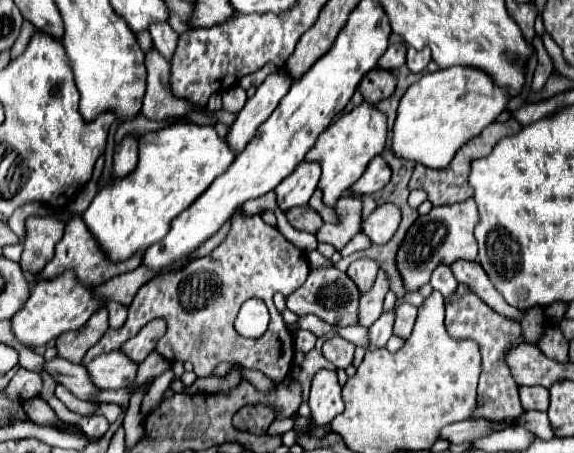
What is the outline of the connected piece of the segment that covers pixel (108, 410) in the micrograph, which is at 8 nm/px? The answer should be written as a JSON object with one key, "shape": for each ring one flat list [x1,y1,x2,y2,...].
{"shape":[[112,403,112,405,102,405,96,413,104,415,110,423,114,423,114,421,118,421,118,419,122,417,122,413,124,413,124,411,122,411,122,407,120,407,120,405,114,405,114,403]]}

